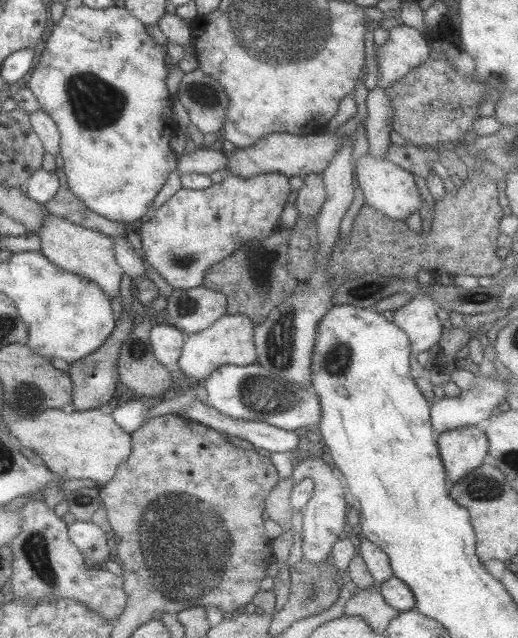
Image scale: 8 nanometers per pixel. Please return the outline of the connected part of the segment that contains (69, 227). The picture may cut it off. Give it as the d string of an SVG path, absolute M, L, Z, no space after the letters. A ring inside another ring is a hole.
M49 213L44 218L44 224L42 228L38 230L40 235L41 251L46 258L66 270L66 272L72 272L72 274L80 274L80 276L86 276L88 280L92 280L102 288L102 292L112 300L120 294L120 280L124 276L124 271L120 268L120 265L116 262L114 243L115 238L112 236L106 236L98 230L90 230L90 228L84 228L66 218L60 218L54 214Z

